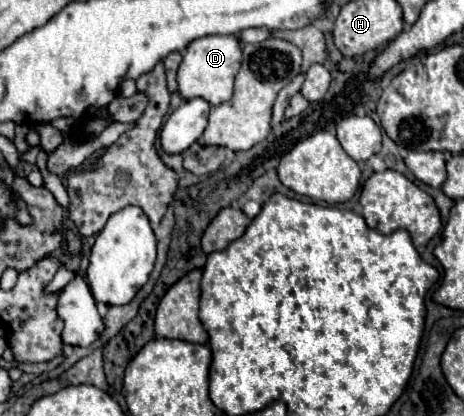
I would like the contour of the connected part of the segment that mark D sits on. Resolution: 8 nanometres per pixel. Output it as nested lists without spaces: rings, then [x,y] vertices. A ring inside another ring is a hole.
[[[208,35],[202,39],[196,39],[188,45],[184,59],[178,67],[178,93],[182,99],[204,99],[210,105],[220,105],[232,97],[234,87],[234,75],[240,69],[242,49],[240,41],[234,35]]]

